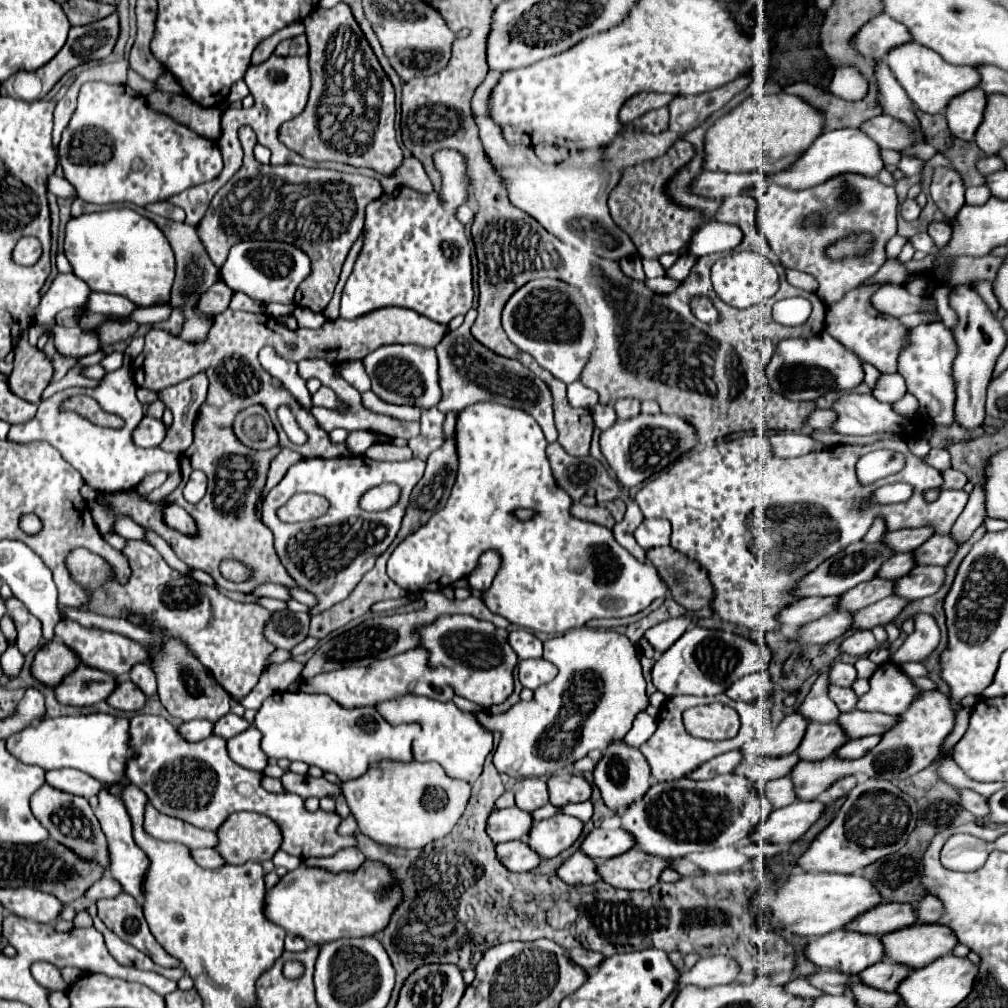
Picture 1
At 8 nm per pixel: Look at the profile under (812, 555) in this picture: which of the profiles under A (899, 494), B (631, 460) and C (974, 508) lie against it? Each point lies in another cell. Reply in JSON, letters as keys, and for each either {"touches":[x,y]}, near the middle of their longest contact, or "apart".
{"A":{"touches":[891,503]},"B":{"touches":[678,457]},"C":{"touches":[959,514]}}

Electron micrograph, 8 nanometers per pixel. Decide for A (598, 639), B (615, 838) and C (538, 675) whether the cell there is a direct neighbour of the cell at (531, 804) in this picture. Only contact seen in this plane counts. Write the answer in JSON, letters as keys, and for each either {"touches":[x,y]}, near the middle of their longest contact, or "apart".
{"A":{"touches":[531,776]},"B":"apart","C":"apart"}

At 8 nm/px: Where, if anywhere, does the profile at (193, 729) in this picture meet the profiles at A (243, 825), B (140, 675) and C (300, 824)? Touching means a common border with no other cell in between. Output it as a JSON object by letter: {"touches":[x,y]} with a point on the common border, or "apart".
{"A":"apart","B":"apart","C":{"touches":[189,740]}}

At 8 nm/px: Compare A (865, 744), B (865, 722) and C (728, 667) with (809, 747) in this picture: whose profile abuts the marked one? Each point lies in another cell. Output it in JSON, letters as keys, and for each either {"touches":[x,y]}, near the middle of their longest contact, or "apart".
{"A":{"touches":[838,746]},"B":{"touches":[841,729]},"C":"apart"}

